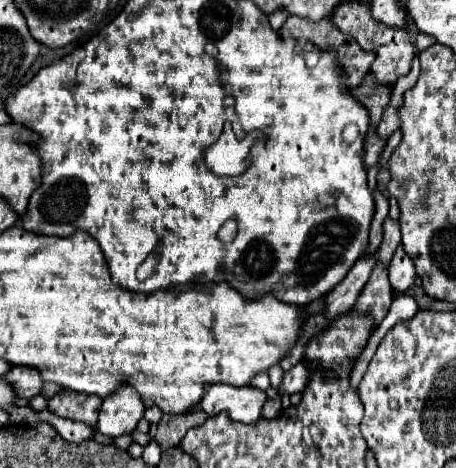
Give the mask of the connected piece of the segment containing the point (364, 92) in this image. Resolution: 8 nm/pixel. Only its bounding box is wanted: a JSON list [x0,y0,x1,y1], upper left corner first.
[350,74,392,128]

